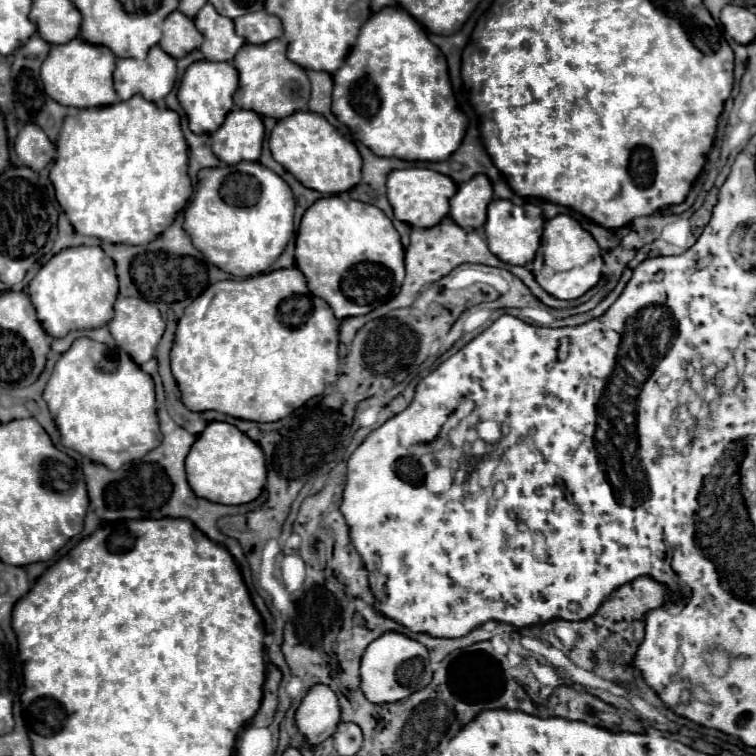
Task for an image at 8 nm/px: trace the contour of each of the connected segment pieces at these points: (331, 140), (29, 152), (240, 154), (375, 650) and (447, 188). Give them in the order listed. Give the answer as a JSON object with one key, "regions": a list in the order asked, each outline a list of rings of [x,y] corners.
{"regions":[[[[297,111],[281,119],[269,137],[273,159],[305,187],[319,193],[343,193],[361,181],[361,155],[353,141],[347,141],[325,117],[311,111]]],[[[29,123],[17,135],[15,153],[23,165],[31,167],[33,171],[41,171],[53,161],[55,147],[37,125]]],[[[235,109],[225,123],[211,135],[213,153],[227,165],[239,161],[259,161],[263,149],[265,127],[257,113]]],[[[401,633],[381,635],[365,649],[361,659],[361,691],[365,693],[367,701],[377,705],[397,703],[413,695],[417,689],[423,689],[425,685],[429,685],[431,675],[433,675],[433,669],[429,663],[427,647]]],[[[409,167],[389,173],[387,197],[393,205],[395,217],[409,223],[411,227],[433,227],[449,213],[449,199],[457,193],[457,185],[451,177],[441,175],[425,167]]]]}

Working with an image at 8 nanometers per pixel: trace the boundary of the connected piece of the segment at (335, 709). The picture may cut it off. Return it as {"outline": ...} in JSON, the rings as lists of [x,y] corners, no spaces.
{"outline":[[[315,685],[309,689],[309,693],[305,695],[305,699],[301,701],[299,709],[295,711],[295,725],[299,729],[299,733],[305,735],[305,741],[315,747],[319,743],[323,743],[327,737],[331,737],[337,729],[341,721],[341,711],[339,711],[339,703],[335,693],[327,687],[327,685]]]}

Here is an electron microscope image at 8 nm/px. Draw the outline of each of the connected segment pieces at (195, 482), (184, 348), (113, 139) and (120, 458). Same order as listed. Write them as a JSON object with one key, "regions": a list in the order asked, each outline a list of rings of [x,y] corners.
{"regions":[[[[209,423],[207,429],[197,437],[189,457],[185,459],[187,481],[197,497],[209,499],[223,505],[241,505],[255,501],[267,481],[265,455],[261,447],[229,423]]],[[[289,267],[289,269],[277,269],[271,273],[261,273],[257,277],[247,277],[247,279],[227,279],[227,281],[219,281],[217,285],[211,285],[205,293],[201,293],[183,313],[183,317],[177,323],[177,333],[175,333],[175,343],[171,349],[171,371],[177,379],[181,397],[183,397],[183,405],[189,411],[219,411],[237,419],[247,419],[247,421],[259,421],[259,423],[267,423],[267,421],[279,421],[283,417],[287,417],[289,413],[293,413],[295,409],[299,409],[305,401],[309,401],[311,397],[317,397],[325,391],[327,385],[337,381],[339,375],[339,357],[337,357],[337,347],[339,347],[339,321],[333,317],[333,309],[329,309],[329,305],[319,299],[313,297],[309,293],[307,287],[307,279],[305,275],[297,269],[297,267]]],[[[135,95],[129,101],[119,101],[119,103],[113,103],[113,105],[105,105],[105,107],[81,109],[77,115],[67,117],[63,127],[61,127],[59,139],[57,139],[57,161],[51,167],[51,175],[49,177],[51,177],[51,183],[55,187],[55,197],[57,197],[59,205],[61,205],[61,209],[63,209],[63,213],[67,215],[67,219],[71,221],[71,225],[75,227],[77,233],[89,235],[89,237],[97,237],[97,239],[107,241],[107,243],[147,245],[149,241],[155,241],[175,221],[175,215],[183,207],[186,207],[189,202],[189,197],[193,193],[193,187],[191,187],[191,179],[187,175],[187,161],[189,161],[187,141],[185,141],[183,131],[181,131],[179,115],[175,111],[171,111],[171,109],[159,109],[155,103],[145,101],[145,97]]],[[[79,337],[57,361],[43,399],[61,433],[61,445],[107,469],[115,471],[161,445],[153,379],[123,349]]]]}

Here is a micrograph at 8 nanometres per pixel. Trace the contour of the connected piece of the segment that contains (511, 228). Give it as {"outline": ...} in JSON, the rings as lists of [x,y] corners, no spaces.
{"outline":[[[495,199],[489,203],[487,223],[485,223],[485,237],[487,237],[489,251],[495,257],[499,257],[503,263],[527,265],[533,261],[533,257],[537,253],[543,225],[545,225],[545,217],[543,217],[543,211],[539,205],[535,205],[535,203],[515,205],[513,201]]]}

